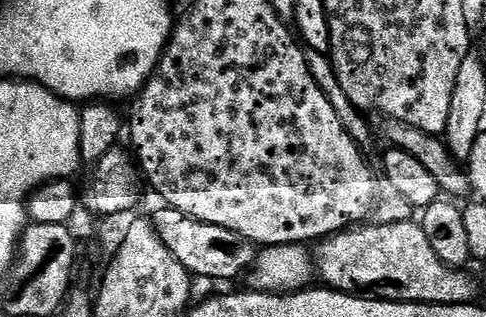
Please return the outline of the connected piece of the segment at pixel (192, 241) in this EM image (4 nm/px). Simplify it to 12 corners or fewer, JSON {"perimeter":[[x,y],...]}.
{"perimeter":[[171,208],[151,215],[197,279],[247,275],[256,243]]}

